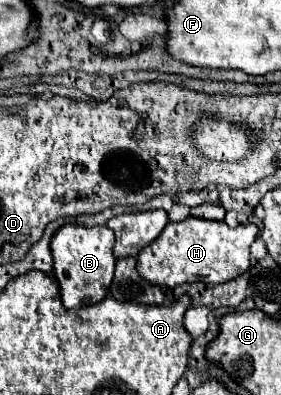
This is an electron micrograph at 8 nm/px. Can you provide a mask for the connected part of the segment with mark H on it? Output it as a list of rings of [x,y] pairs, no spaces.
[[[187,217],[187,219],[177,221],[177,223],[169,221],[167,227],[161,231],[161,235],[139,251],[137,271],[151,285],[169,287],[169,289],[177,287],[181,283],[193,283],[193,281],[227,283],[227,281],[239,277],[239,273],[247,271],[247,267],[249,267],[249,247],[255,241],[255,237],[257,237],[255,225],[237,225],[233,229],[223,221],[219,223],[219,221],[207,221],[207,219],[197,219],[197,217]]]

